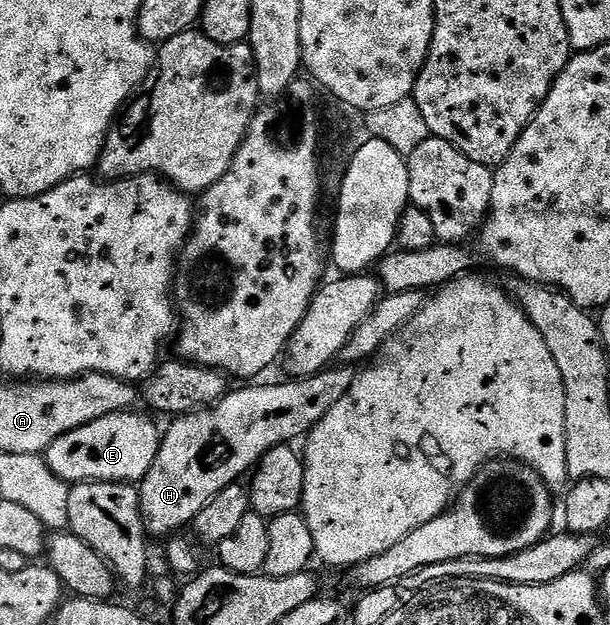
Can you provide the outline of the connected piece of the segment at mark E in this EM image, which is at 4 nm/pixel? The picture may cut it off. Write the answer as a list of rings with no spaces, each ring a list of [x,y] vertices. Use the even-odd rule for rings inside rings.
[[[125,412],[102,416],[102,420],[94,420],[82,428],[70,431],[66,436],[58,436],[54,444],[46,451],[48,467],[64,482],[127,482],[139,484],[150,472],[150,464],[154,464],[154,456],[158,456],[158,448],[162,434],[148,418],[143,418],[140,412]]]

